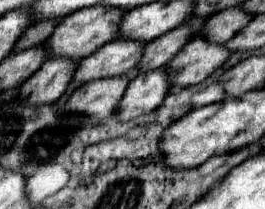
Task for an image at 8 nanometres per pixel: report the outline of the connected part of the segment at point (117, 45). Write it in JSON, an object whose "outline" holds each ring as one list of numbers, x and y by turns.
{"outline":[[112,40,96,50,92,56,80,60,76,64,76,72,72,76,74,86,82,86,92,80,124,76,132,68,136,68,142,56,144,44,132,40]]}

